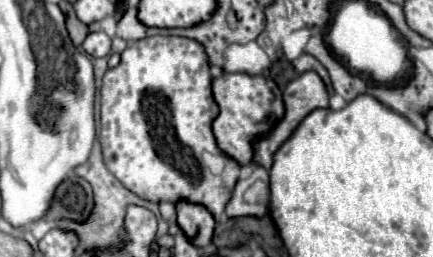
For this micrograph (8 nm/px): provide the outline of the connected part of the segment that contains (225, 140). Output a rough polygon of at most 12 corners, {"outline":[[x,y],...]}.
{"outline":[[264,76],[212,80],[218,148],[250,164],[254,136],[278,122]]}

